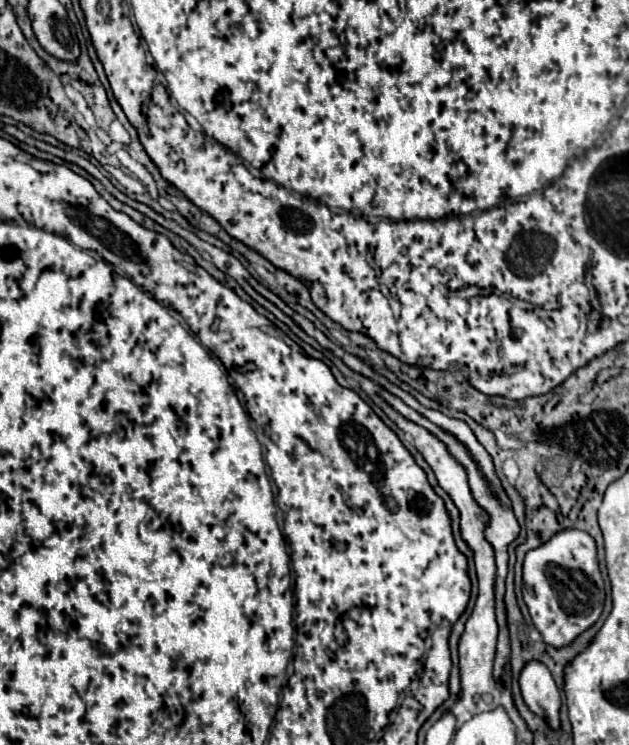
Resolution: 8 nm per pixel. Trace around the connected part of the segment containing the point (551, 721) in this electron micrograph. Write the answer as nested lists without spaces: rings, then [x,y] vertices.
[[[529,660],[529,664],[525,664],[525,668],[521,670],[519,676],[519,686],[521,686],[521,694],[525,704],[543,720],[547,720],[547,724],[551,728],[559,728],[559,706],[561,706],[561,698],[559,698],[559,690],[555,686],[555,680],[551,676],[551,672],[545,668],[545,664],[541,664],[539,660]]]

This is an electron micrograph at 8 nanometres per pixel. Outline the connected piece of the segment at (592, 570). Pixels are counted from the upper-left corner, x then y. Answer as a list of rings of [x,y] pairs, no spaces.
[[[567,528],[549,538],[543,546],[525,554],[523,600],[535,628],[549,646],[561,648],[597,622],[605,602],[603,578],[597,566],[597,546],[591,534]]]

